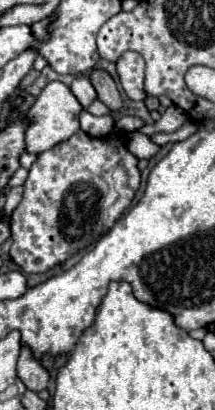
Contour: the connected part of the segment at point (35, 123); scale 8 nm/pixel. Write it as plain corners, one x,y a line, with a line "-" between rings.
50,82
24,116
24,120
28,122
26,136
24,136
24,144
26,144
24,150
30,154
40,154
40,152
56,146
58,142
64,142
66,138
70,138
80,128
80,124
78,124
80,112
82,112
82,106
76,100
76,96
70,92
70,88
62,82

